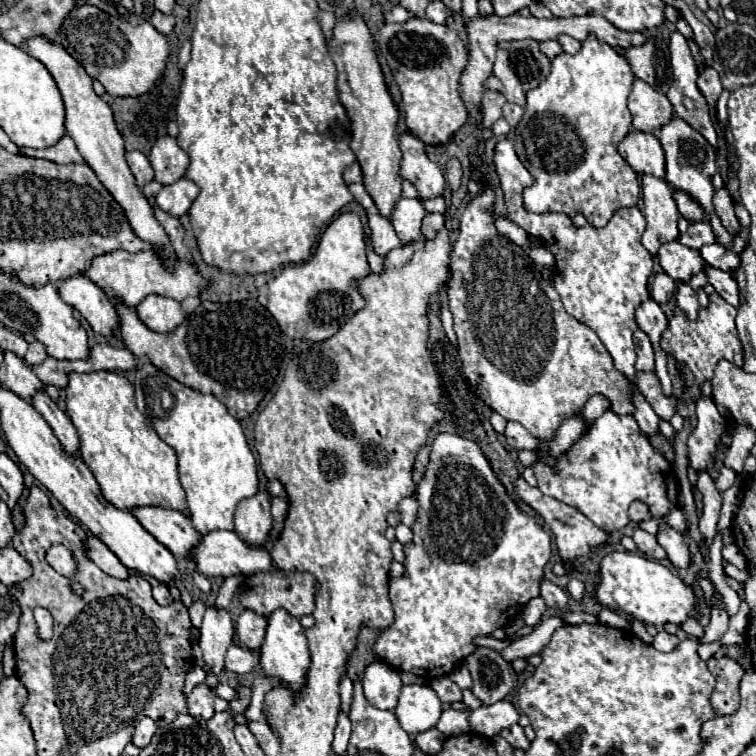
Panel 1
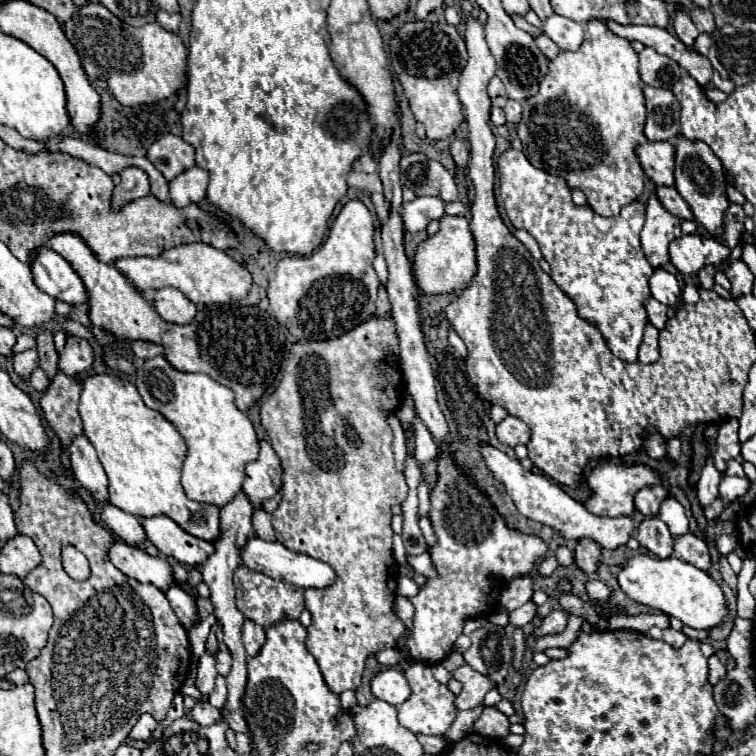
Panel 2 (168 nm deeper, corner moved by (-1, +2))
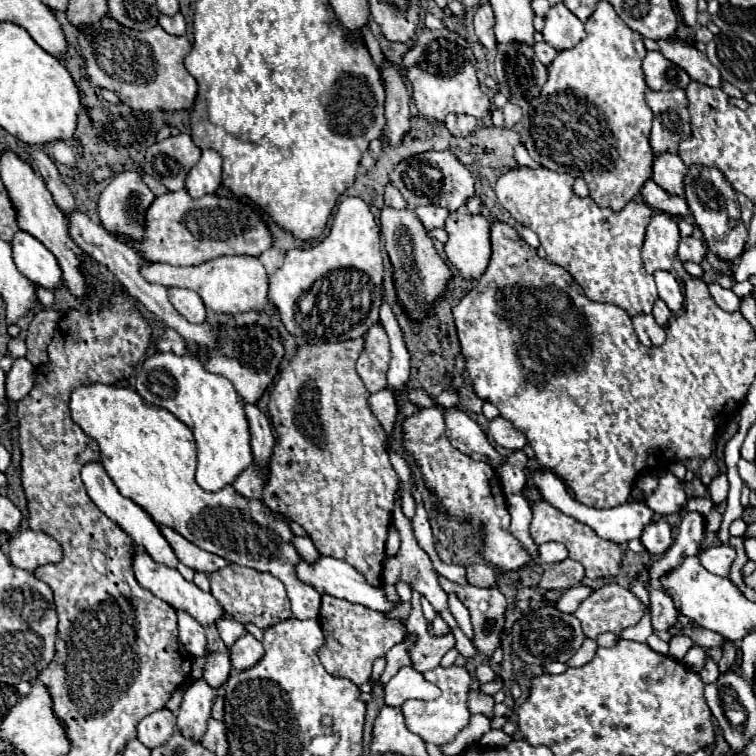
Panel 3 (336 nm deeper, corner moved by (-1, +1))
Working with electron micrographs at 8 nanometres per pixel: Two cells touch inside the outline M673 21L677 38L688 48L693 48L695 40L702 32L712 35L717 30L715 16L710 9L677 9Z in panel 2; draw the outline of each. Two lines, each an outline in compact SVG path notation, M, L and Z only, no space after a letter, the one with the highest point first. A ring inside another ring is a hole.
M700 8L697 9L688 9L688 13L692 17L692 21L694 21L694 25L696 25L696 29L700 31L700 33L713 34L715 30L717 30L717 26L715 25L715 16L712 14L710 9Z
M688 8L677 9L673 21L677 38L680 38L688 48L693 48L695 40L701 33L696 29L696 25L688 13Z

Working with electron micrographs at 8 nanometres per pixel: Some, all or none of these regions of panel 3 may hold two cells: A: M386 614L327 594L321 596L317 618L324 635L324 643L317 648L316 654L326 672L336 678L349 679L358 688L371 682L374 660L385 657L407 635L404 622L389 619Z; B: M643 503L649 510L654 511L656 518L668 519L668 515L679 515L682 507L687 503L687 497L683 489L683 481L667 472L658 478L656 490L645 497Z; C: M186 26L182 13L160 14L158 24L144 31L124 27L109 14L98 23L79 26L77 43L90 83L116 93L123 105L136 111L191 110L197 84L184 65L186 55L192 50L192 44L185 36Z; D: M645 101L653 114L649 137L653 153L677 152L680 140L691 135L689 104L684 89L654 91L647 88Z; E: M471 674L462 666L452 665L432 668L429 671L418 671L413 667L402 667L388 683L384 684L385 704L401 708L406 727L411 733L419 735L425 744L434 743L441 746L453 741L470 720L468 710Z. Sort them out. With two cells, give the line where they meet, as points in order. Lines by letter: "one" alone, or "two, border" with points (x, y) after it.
A: one
B: one
C: two, border (158, 24), (170, 34), (184, 36)
D: one
E: two, border (422, 672), (429, 682), (439, 688), (439, 695), (431, 700), (408, 699), (401, 707)

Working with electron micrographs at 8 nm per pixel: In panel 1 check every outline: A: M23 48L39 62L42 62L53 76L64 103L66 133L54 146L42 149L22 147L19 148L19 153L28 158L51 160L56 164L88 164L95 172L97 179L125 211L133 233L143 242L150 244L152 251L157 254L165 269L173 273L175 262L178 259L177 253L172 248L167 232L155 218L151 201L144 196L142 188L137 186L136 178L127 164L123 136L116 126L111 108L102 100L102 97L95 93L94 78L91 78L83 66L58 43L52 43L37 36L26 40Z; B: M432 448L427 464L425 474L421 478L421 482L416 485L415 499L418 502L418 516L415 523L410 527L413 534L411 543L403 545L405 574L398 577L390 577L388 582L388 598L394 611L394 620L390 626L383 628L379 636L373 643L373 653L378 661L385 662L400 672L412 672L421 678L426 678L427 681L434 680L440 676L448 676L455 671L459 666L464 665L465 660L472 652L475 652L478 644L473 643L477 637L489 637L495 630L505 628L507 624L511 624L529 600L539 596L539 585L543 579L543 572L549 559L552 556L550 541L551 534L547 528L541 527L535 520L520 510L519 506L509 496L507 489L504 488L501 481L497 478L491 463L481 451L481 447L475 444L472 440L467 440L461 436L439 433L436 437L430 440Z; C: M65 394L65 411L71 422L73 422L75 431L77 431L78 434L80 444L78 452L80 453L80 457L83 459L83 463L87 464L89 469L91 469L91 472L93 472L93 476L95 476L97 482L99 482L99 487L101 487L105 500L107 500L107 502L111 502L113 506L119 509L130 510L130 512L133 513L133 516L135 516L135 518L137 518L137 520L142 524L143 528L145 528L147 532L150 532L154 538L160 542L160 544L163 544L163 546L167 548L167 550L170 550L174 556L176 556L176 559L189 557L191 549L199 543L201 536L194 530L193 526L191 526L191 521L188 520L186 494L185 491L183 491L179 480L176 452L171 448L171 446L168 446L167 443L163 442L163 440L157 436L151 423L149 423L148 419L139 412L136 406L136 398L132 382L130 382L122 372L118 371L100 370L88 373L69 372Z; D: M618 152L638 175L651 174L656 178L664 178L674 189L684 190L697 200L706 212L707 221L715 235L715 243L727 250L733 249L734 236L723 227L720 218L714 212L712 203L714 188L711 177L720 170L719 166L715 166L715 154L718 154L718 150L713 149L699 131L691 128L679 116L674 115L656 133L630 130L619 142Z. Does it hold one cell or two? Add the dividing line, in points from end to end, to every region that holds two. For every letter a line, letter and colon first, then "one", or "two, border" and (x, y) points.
A: two, border (65, 133), (74, 142), (74, 146), (84, 162)
B: one
C: two, border (130, 511), (139, 505), (159, 505), (177, 509), (187, 515)
D: two, border (656, 133), (655, 136), (664, 154), (664, 177)

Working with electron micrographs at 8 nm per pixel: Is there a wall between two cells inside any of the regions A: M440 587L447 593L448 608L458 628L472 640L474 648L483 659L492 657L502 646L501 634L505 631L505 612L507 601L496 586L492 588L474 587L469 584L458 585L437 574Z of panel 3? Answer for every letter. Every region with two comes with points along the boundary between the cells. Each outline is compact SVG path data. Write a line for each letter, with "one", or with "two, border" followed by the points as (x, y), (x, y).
A: two, border (447, 593), (452, 591), (469, 612), (472, 639)

